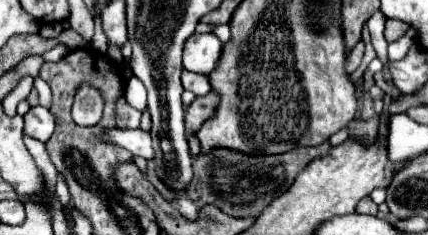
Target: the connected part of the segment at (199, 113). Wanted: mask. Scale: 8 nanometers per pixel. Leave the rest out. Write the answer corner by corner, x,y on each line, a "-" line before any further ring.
215,91
207,93
205,97
197,97
185,111
185,127
187,135
195,135
205,121
215,117
219,105
219,95

